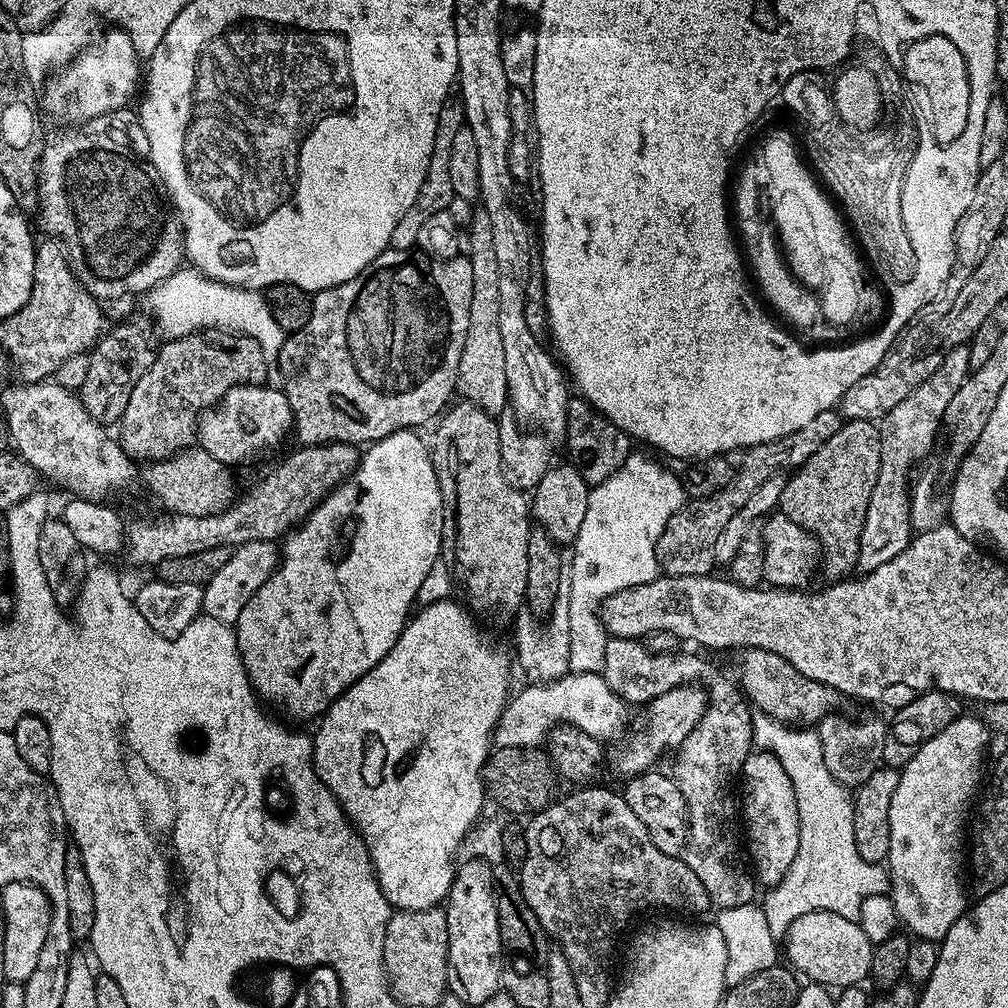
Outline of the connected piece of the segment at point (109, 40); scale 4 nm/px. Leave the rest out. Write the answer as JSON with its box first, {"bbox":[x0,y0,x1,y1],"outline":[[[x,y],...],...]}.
{"bbox":[43,31,142,122],"outline":[[[108,31],[112,32],[106,33],[100,41],[97,39],[89,43],[88,47],[57,75],[61,76],[56,80],[56,88],[51,82],[43,85],[43,103],[44,100],[48,104],[54,103],[56,92],[65,96],[64,109],[61,110],[60,116],[64,120],[72,120],[68,122],[83,122],[99,116],[116,114],[119,108],[127,106],[132,95],[137,95],[138,85],[142,80],[141,57],[137,56],[134,42],[130,42],[127,32]]]}

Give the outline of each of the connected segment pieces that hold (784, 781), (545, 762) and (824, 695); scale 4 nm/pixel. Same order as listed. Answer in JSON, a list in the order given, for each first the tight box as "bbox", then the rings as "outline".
[{"bbox":[742,750,800,890],"outline":[[[754,750],[744,763],[742,828],[746,833],[746,852],[754,875],[763,887],[765,884],[765,889],[771,890],[778,882],[782,882],[782,878],[786,878],[786,870],[790,870],[790,865],[794,863],[794,854],[798,854],[800,827],[798,798],[794,798],[790,774],[786,774],[782,762],[778,762],[778,758],[769,752]]]},{"bbox":[483,746,556,814],"outline":[[[538,746],[493,749],[484,764],[483,776],[485,793],[491,803],[493,800],[496,805],[508,812],[532,814],[547,807],[555,797],[556,771],[547,751]]]},{"bbox":[738,648,842,726],"outline":[[[745,648],[739,656],[738,684],[743,695],[755,709],[773,716],[776,720],[793,726],[816,726],[823,716],[835,713],[839,709],[836,707],[842,703],[840,693],[822,682],[814,682],[798,674],[798,670],[794,670],[794,666],[790,666],[790,662],[786,662],[784,658],[778,658],[778,654],[770,654],[768,650]]]}]

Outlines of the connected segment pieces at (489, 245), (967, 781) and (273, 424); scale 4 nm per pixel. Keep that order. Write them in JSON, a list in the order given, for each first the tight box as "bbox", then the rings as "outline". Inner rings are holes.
[{"bbox":[456,210,509,418],"outline":[[[482,210],[473,211],[472,223],[466,228],[466,255],[470,267],[474,270],[474,291],[470,298],[470,330],[466,330],[466,346],[462,346],[462,362],[458,362],[458,374],[456,375],[456,392],[467,403],[488,412],[493,418],[509,407],[508,383],[506,382],[506,361],[502,351],[502,337],[498,327],[498,257],[494,251],[494,230],[490,227],[490,214]]]},{"bbox":[886,714,990,942],"outline":[[[962,714],[950,722],[946,730],[934,734],[934,738],[930,738],[930,742],[920,747],[918,754],[914,754],[914,758],[910,758],[910,762],[899,769],[900,781],[894,790],[894,798],[890,798],[890,854],[886,871],[896,913],[900,916],[901,925],[905,929],[908,927],[907,931],[913,937],[937,942],[944,940],[946,934],[950,934],[950,926],[954,926],[954,922],[958,922],[958,918],[969,907],[970,900],[964,897],[966,829],[970,824],[968,811],[971,808],[973,811],[986,772],[984,755],[988,752],[988,736],[990,729],[979,715]]]},{"bbox":[196,383,292,466],"outline":[[[267,383],[240,384],[231,388],[216,407],[205,408],[196,421],[199,447],[229,466],[278,447],[284,440],[284,432],[292,432],[292,411],[284,391],[279,387],[268,387]]]}]

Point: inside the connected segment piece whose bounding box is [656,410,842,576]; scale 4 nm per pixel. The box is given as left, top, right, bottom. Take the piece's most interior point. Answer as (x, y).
(686, 548)

